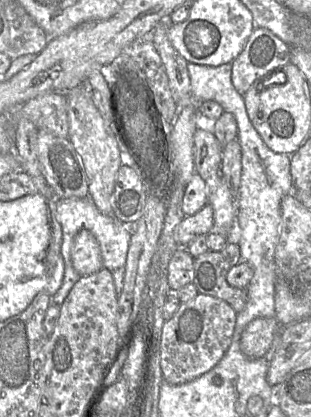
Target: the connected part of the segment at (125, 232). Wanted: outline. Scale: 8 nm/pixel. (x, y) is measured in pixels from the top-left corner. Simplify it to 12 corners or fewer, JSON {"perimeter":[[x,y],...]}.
{"perimeter":[[89,197],[59,199],[64,276],[51,303],[61,305],[81,277],[70,255],[89,230],[103,267],[125,265],[130,225],[102,213]]}

